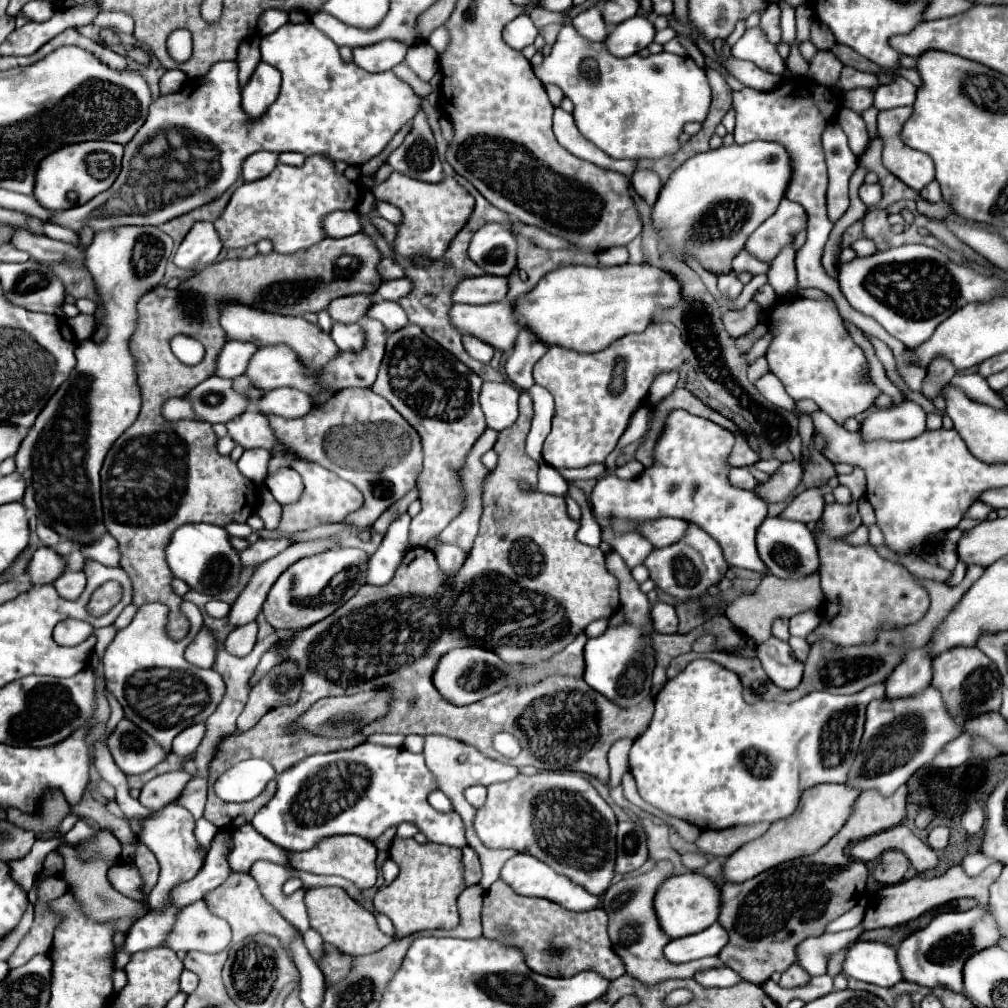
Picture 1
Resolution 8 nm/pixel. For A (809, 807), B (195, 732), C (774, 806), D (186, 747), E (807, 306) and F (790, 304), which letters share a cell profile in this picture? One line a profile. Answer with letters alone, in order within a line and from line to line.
A
B D
C
E F

